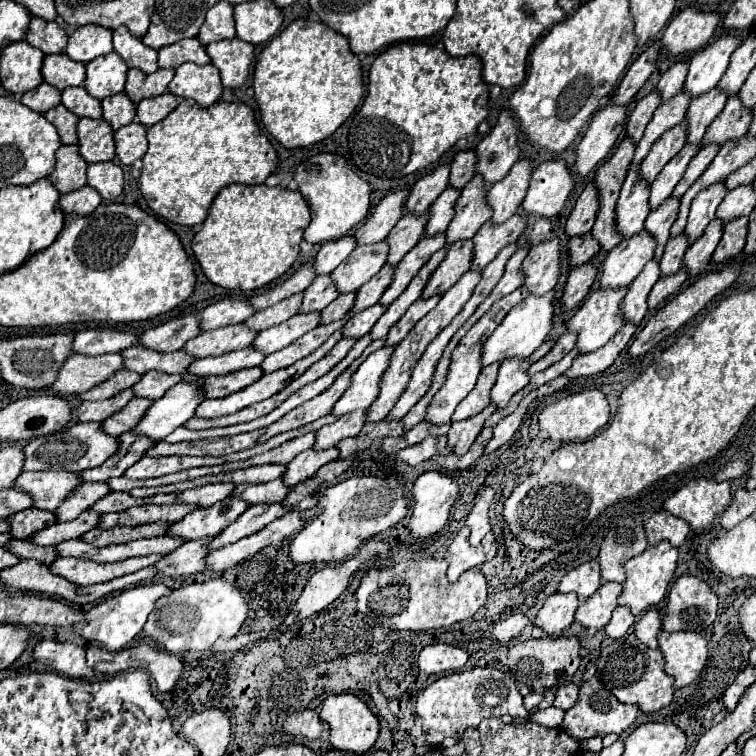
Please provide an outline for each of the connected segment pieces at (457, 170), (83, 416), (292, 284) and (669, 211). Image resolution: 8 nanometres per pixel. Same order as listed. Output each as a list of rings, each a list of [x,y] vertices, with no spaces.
[[[466,150],[466,152],[458,152],[450,164],[450,178],[448,178],[448,186],[462,190],[464,184],[468,184],[468,180],[474,176],[474,150]]]
[[[130,390],[118,392],[116,396],[108,400],[96,400],[96,402],[82,402],[78,408],[78,420],[80,422],[102,422],[108,416],[112,416],[116,410],[120,410],[134,394]]]
[[[308,262],[306,266],[302,266],[294,276],[290,276],[288,280],[284,280],[282,284],[276,284],[274,288],[266,290],[264,294],[256,294],[252,296],[248,302],[252,304],[252,308],[256,310],[264,310],[280,300],[286,300],[290,298],[292,294],[298,294],[298,292],[304,292],[314,280],[314,270],[312,270],[312,262]]]
[[[672,196],[668,200],[664,200],[664,204],[650,212],[646,222],[644,222],[644,230],[648,234],[652,234],[652,238],[656,240],[656,250],[654,250],[654,260],[660,260],[662,258],[662,250],[670,238],[670,228],[678,216],[678,206],[680,206],[680,200],[672,200]]]

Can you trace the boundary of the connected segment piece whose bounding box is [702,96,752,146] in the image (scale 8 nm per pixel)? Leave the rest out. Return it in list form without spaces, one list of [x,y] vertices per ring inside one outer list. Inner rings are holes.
[[[738,96],[730,98],[724,106],[724,110],[714,118],[714,122],[708,126],[702,146],[718,144],[724,146],[728,140],[740,140],[750,126],[752,114],[748,108],[744,108],[738,100]]]

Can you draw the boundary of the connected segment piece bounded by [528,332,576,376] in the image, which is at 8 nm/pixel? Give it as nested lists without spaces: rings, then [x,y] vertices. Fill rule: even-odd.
[[[562,334],[558,340],[556,340],[556,344],[552,346],[552,352],[548,352],[544,358],[540,358],[538,362],[534,362],[530,368],[528,368],[528,376],[534,376],[534,374],[538,374],[540,370],[546,370],[548,366],[552,366],[554,362],[558,362],[558,360],[562,360],[562,356],[564,354],[568,354],[572,348],[574,348],[574,344],[576,344],[576,334]]]

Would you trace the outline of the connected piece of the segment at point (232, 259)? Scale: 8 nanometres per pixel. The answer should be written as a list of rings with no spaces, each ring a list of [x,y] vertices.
[[[230,184],[214,198],[202,230],[192,240],[192,250],[210,282],[230,290],[256,290],[294,264],[308,216],[308,202],[298,190]]]

